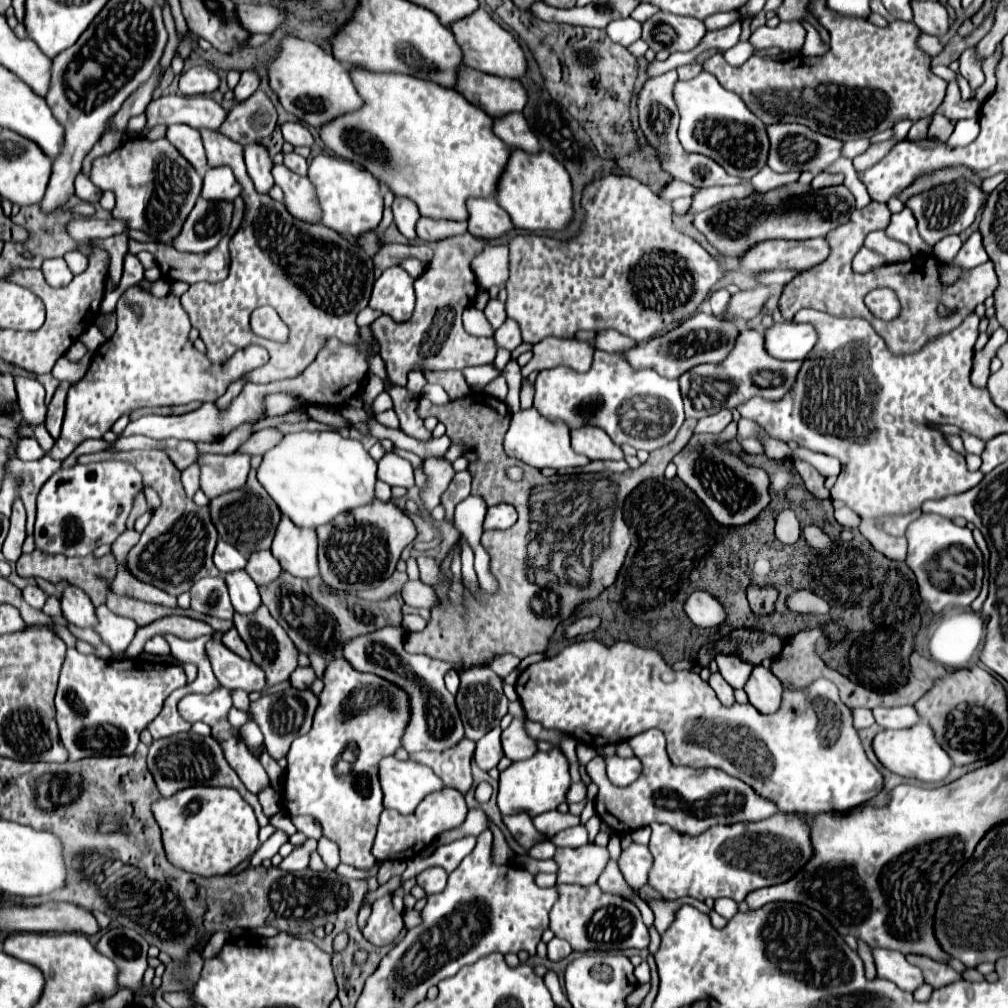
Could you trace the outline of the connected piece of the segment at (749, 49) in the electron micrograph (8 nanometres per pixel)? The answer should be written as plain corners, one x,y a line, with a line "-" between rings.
744,40
744,42
738,42
734,48
730,48
730,50
726,50
724,52
724,58
726,58
726,62
728,64
732,64
732,66
742,66
750,56
754,56
754,46
748,42
748,40

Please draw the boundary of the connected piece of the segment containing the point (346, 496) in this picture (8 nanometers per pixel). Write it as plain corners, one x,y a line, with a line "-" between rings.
296,432
286,434
284,440
264,454
258,468
258,480
280,506
282,514
288,516
298,528
320,528
330,524
338,514
350,512
358,506
370,504
376,498
376,460
362,448
358,440
342,438
336,432

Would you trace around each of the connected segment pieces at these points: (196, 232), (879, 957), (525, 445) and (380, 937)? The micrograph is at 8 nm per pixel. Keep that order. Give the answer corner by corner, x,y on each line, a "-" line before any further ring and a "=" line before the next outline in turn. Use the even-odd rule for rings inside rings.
198,198
192,214
184,222
180,240
172,244
182,252
208,252
222,236
228,234
234,214
234,202
230,200
206,200
=
872,948
872,956
876,962
878,978
886,978
908,992
914,992
924,982
920,970
908,964
900,952
886,950
886,948
=
534,408
528,410
518,410
512,416
510,428
506,432
506,440
504,440
504,450
526,462
528,466
534,468
574,468
574,466
586,466
590,460
578,452
574,452
572,444
570,444
570,428
566,424
548,424
=
386,894
372,904
372,914
362,930
364,938
374,946
386,946
396,940
400,930
404,928
402,922
402,896
400,894

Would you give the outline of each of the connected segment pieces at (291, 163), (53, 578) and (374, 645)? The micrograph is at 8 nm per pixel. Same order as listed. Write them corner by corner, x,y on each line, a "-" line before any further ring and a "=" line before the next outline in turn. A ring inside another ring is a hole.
296,152
284,154
284,164
286,164
292,172
296,172
296,174
300,174
300,176
308,176
308,160
302,158
302,156
298,156
=
32,552
32,554
22,554
16,562
16,572
22,578
44,578
48,582
62,582
66,580
72,586
78,586
80,590
84,590
90,600
94,602
94,606
104,604
106,600
106,590
108,590
108,582
100,580
100,576
104,576
106,580
112,580
116,576
116,558
106,554
102,558
94,558
92,554
86,558
66,558
66,556
44,556
44,552
=
382,628
380,632
360,636
360,640
352,640
352,644
344,648
344,656
358,672
372,672
408,688
408,694
412,694
412,720
404,734
404,748
408,752
444,752
454,748
464,738
464,726
456,710
454,696
444,686
444,674
450,668
456,668
456,664
422,654
408,654
402,646
400,634
402,628

